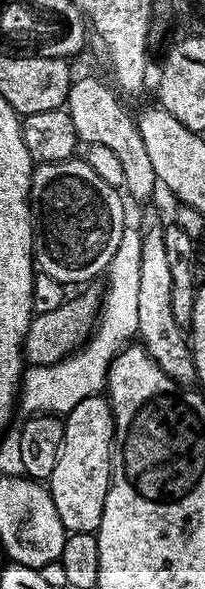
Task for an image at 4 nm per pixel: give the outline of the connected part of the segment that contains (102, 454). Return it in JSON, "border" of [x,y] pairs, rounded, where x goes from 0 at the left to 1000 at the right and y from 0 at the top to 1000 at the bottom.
{"border":[[[517,672],[415,676],[317,705],[312,715],[302,766],[273,781],[273,795],[254,795],[234,830],[322,902],[449,907],[478,898],[488,876],[507,876],[507,849],[537,827],[556,691]]]}

